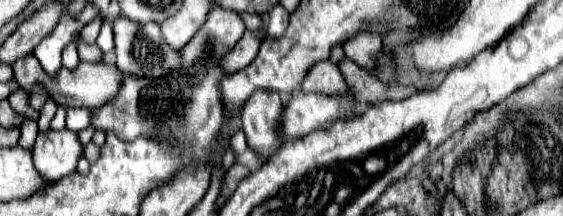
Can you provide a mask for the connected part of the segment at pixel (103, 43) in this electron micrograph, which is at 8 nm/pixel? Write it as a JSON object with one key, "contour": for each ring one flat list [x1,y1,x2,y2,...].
{"contour":[[111,21,101,23,101,31,97,37,97,47,105,53,105,61,113,63,115,61,115,51,113,51,113,31,111,31]]}

